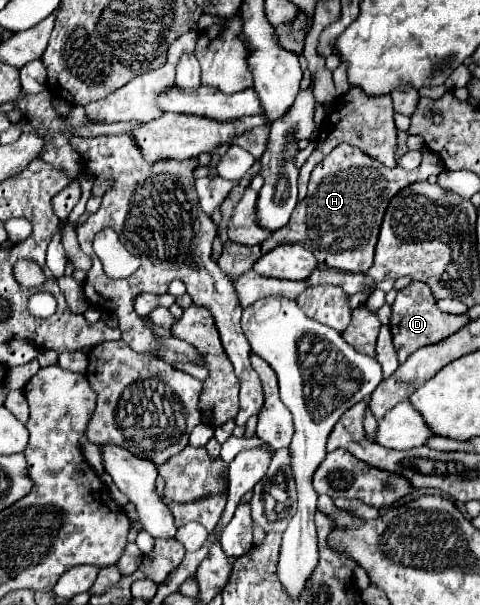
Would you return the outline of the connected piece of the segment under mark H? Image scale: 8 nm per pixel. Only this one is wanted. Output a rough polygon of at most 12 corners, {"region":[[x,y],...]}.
{"region":[[338,145],[310,177],[288,225],[246,247],[226,241],[234,281],[280,243],[366,273],[386,203],[438,175],[422,147],[414,171]]}

